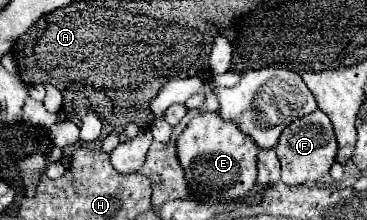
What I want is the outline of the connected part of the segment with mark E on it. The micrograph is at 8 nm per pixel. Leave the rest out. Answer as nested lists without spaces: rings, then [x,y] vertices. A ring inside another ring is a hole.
[[[204,112],[190,120],[176,140],[176,156],[184,170],[188,190],[198,200],[220,202],[244,198],[256,184],[258,146],[234,122],[222,120],[218,112]]]

